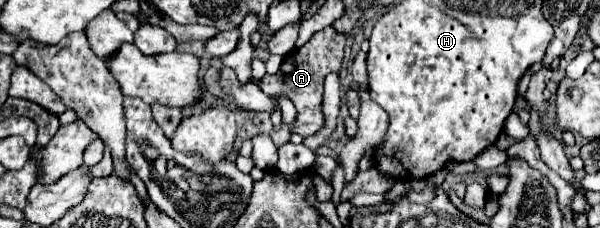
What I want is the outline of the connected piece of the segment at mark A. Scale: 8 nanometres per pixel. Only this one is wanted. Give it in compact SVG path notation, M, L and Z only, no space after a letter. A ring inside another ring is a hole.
M325 28L317 34L313 34L313 54L297 54L287 56L281 64L281 74L275 76L265 76L259 86L267 96L275 94L285 94L287 98L293 100L299 116L299 134L301 136L311 136L323 126L323 116L321 116L321 100L323 100L323 80L325 74L339 70L343 62L343 48L345 48L345 36L335 32L333 28Z

